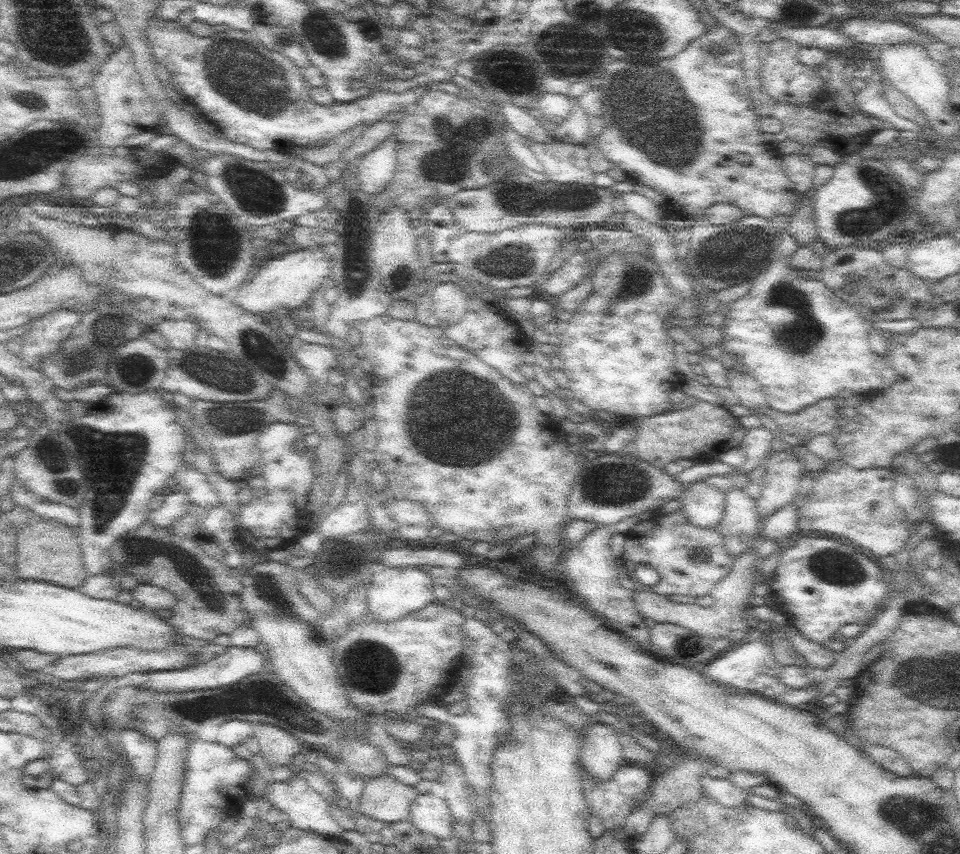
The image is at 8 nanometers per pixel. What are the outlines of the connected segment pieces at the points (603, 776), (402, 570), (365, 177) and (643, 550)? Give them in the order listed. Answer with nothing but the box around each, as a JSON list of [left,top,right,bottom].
[[579,723,625,782],[367,567,437,622],[357,136,398,195],[620,508,735,599]]

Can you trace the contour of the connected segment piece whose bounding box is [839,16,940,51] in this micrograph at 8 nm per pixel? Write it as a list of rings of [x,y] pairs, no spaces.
[[[874,16],[850,18],[839,28],[856,43],[874,45],[877,51],[892,48],[894,44],[922,44],[927,47],[934,42],[940,42],[904,23],[885,21]]]

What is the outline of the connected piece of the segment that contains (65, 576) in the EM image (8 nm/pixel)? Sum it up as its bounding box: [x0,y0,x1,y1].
[17,518,88,589]

